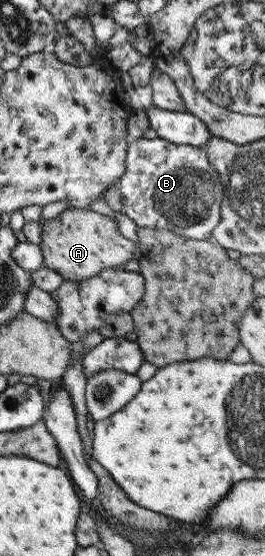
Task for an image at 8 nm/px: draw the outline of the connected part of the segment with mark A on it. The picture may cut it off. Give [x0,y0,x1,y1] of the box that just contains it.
[39,209,139,281]

